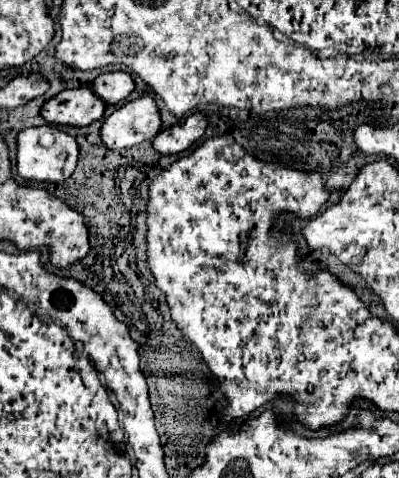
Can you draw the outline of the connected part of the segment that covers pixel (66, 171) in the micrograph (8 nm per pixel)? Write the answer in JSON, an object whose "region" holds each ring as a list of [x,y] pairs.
{"region":[[[44,125],[44,127],[32,127],[32,129],[22,129],[16,135],[16,145],[18,145],[18,155],[16,155],[16,167],[18,175],[24,181],[38,181],[38,183],[62,183],[66,181],[78,161],[78,143],[74,137],[66,135],[54,125]]]}

